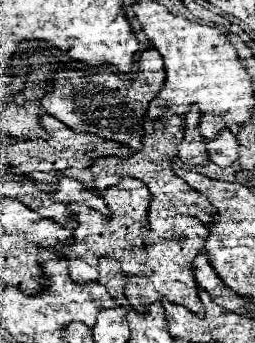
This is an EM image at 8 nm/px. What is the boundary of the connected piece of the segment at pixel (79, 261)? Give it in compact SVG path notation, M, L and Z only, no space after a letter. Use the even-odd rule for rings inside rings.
M123 178L121 184L111 186L103 192L103 200L109 206L111 220L107 220L103 214L89 210L81 204L69 204L71 210L77 212L77 228L73 230L73 236L77 236L77 244L69 248L69 276L77 284L89 284L99 280L99 260L101 258L113 258L113 260L125 260L129 258L127 252L133 252L135 248L143 248L143 230L149 228L147 224L147 206L149 206L149 190L143 182L133 178Z

